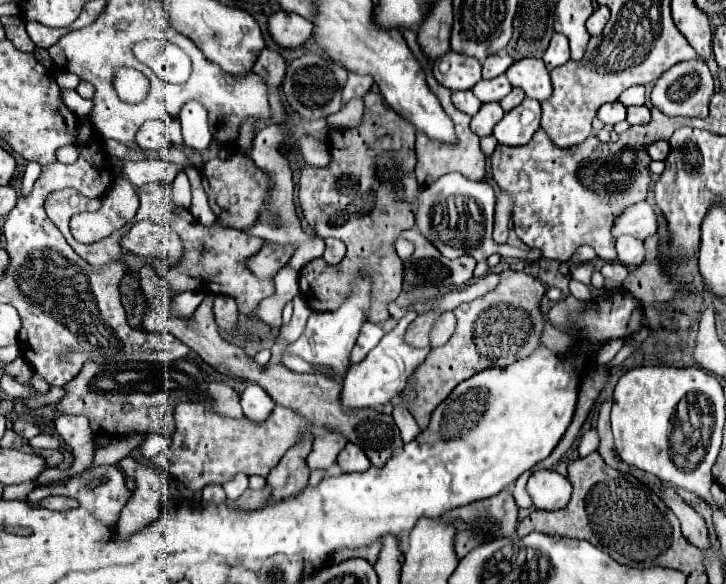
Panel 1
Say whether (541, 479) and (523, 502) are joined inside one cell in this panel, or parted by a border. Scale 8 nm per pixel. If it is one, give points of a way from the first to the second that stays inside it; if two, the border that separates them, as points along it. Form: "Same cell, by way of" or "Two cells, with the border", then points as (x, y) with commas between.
Two cells, with the border (531, 472), (531, 476), (529, 477), (529, 480), (526, 484), (526, 490), (528, 491), (530, 498), (532, 498), (533, 505)

